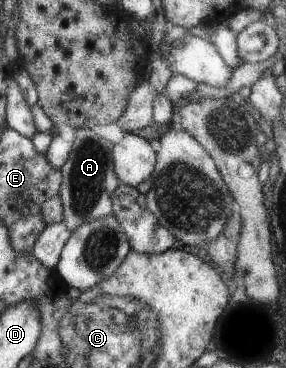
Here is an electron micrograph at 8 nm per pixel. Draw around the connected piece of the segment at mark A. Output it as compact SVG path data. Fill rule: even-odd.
M78 128L72 132L70 153L60 168L62 181L57 194L61 199L63 222L70 232L84 222L112 212L111 193L120 183L112 163L112 146L111 141L90 129Z

